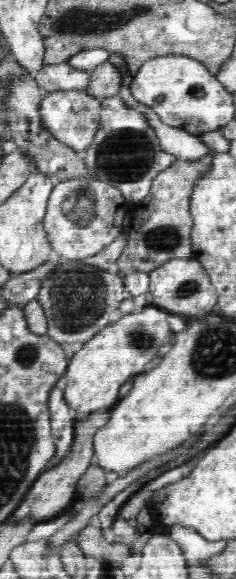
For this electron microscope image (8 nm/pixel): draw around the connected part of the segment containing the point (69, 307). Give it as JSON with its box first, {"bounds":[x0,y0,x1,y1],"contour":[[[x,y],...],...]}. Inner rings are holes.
{"bounds":[36,261,131,344],"contour":[[[62,261],[40,282],[36,299],[41,303],[47,317],[48,335],[62,344],[63,342],[86,343],[93,333],[111,323],[111,314],[120,302],[131,297],[124,279],[118,273],[107,272],[97,265],[85,261]]]}

